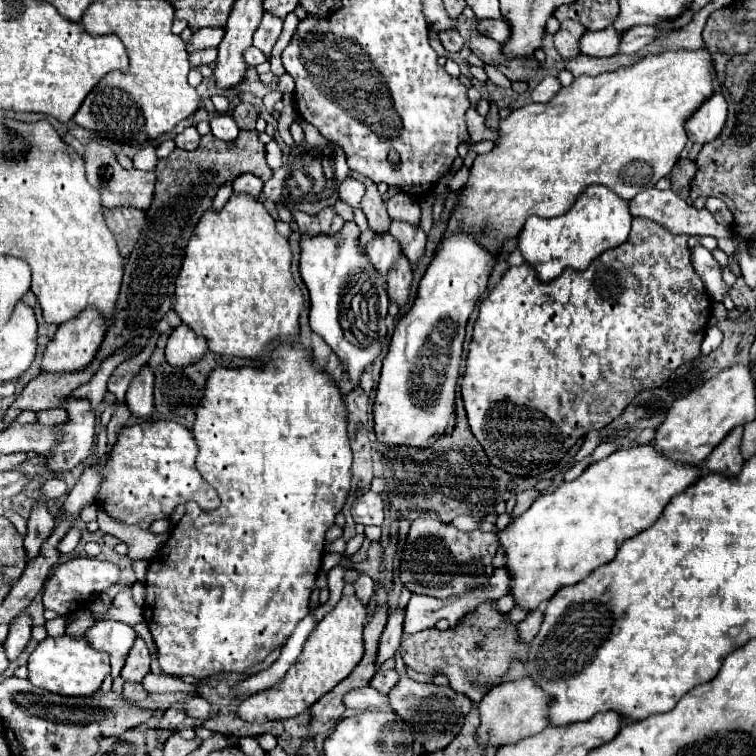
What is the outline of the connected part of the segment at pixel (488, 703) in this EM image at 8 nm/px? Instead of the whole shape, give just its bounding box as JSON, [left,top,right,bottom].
[477,676,549,746]

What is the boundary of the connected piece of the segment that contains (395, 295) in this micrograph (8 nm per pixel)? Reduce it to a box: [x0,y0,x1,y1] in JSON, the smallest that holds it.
[387,256,411,308]

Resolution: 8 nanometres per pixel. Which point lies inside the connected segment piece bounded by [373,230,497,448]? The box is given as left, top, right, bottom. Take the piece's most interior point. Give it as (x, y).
(416, 394)

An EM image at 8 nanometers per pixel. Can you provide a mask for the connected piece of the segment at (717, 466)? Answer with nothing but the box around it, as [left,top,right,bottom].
[705,426,745,476]

